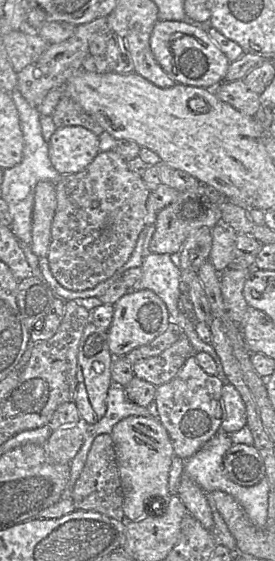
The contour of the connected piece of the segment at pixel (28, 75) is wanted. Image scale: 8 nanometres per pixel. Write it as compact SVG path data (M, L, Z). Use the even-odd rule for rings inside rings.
M97 18L89 23L76 26L74 34L67 40L49 44L33 63L23 68L17 75L17 89L27 102L37 108L48 92L55 87L63 87L66 81L82 69L82 63L89 54L89 38L94 33L109 33L107 18Z

